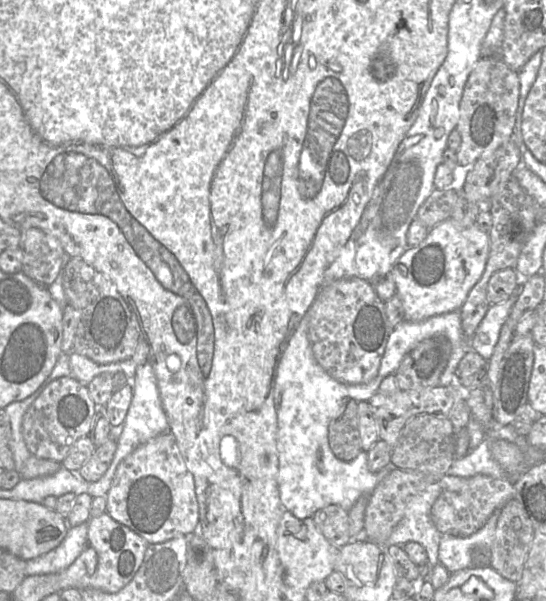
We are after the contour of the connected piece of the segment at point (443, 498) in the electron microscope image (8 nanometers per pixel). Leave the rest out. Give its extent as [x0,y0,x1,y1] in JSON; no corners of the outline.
[431,475,514,536]

